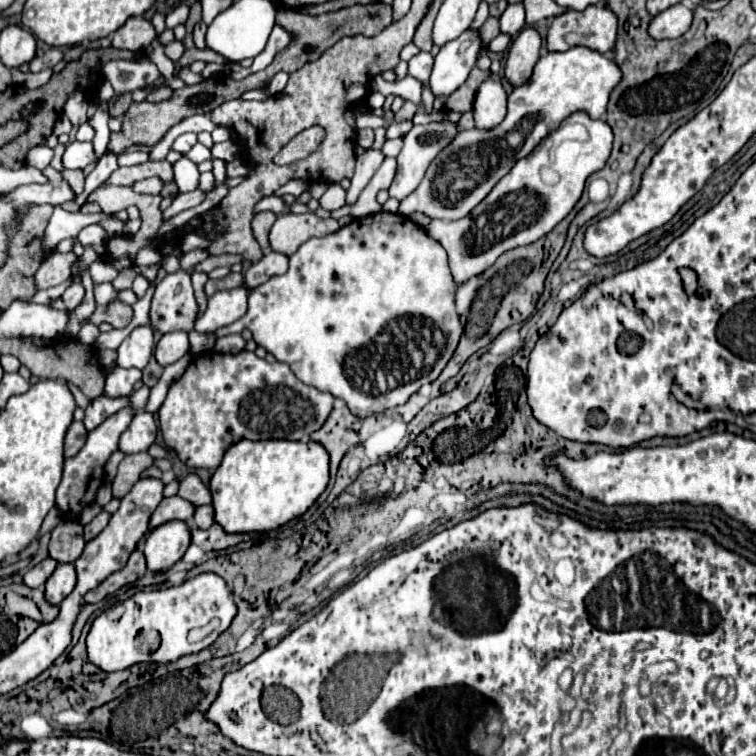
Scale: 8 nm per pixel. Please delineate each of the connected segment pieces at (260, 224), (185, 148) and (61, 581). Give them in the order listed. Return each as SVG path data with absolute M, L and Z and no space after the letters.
M259 212L253 222L251 222L251 228L253 228L253 236L257 238L257 242L261 246L269 246L269 230L275 222L275 214L273 212Z
M183 134L173 142L173 150L179 154L187 154L197 144L197 134Z
M59 564L57 570L47 580L45 598L49 604L61 604L75 588L75 566L73 564Z

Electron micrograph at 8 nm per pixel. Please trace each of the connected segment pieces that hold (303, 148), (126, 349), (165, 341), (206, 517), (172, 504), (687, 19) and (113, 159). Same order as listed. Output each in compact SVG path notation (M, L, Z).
M313 126L307 130L300 132L285 148L281 148L273 162L283 166L283 164L291 164L295 160L301 160L309 156L311 152L317 149L325 136L325 130L320 126Z
M141 326L135 328L117 348L117 364L121 368L145 368L153 354L153 328Z
M175 330L169 334L163 334L163 338L157 342L155 358L161 366L177 362L181 356L189 352L189 336L183 330Z
M207 504L207 506L199 506L199 508L195 510L195 524L197 524L199 528L207 530L207 528L215 522L213 516L215 516L215 510L213 510L211 504Z
M179 496L163 498L161 504L157 506L157 510L155 510L153 516L151 516L151 524L149 524L151 528L149 528L149 530L157 528L159 524L165 524L165 522L169 522L169 520L189 522L189 520L193 520L193 510L195 510L195 506L193 506L191 502L185 504L183 508L179 508Z
M683 4L671 6L669 10L663 10L661 14L653 16L647 32L655 40L665 40L665 38L679 38L683 36L693 20L693 10L685 8Z
M107 152L107 154L99 160L97 168L87 176L87 180L85 180L85 194L91 194L95 188L99 188L99 186L111 176L111 172L117 170L117 168L119 168L119 166L117 166L117 156L115 156L113 152Z

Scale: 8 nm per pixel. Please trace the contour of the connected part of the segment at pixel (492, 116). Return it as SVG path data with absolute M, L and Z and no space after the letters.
M489 76L475 94L473 102L473 116L477 128L493 128L497 126L507 112L507 94L501 82L495 76Z

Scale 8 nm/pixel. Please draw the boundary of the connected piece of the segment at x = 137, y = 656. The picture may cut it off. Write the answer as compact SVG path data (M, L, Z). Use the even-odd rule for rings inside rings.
M213 572L197 574L185 580L181 586L165 590L135 592L121 604L101 612L87 634L87 656L105 672L125 670L139 662L173 662L185 654L199 652L211 646L221 632L225 632L237 614L237 606L225 580ZM211 626L209 634L197 642L189 642L187 634L195 628ZM159 634L158 639L155 638ZM157 649L157 650L156 650Z

